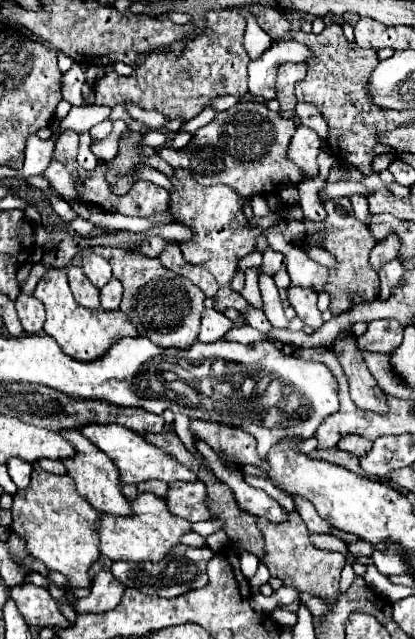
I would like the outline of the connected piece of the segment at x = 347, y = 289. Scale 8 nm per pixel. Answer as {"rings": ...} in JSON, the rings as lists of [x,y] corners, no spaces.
{"rings":[[[348,198],[328,200],[328,202],[324,202],[324,208],[328,212],[328,216],[326,216],[328,234],[324,236],[324,248],[336,258],[336,266],[330,268],[330,276],[328,276],[328,282],[322,288],[322,292],[330,294],[328,310],[332,312],[332,316],[340,316],[344,312],[350,312],[356,306],[356,302],[352,300],[354,294],[362,296],[364,302],[374,302],[380,294],[378,274],[376,274],[376,270],[372,270],[372,266],[368,262],[370,250],[376,246],[376,240],[372,238],[370,230],[362,222],[356,220]]]}

